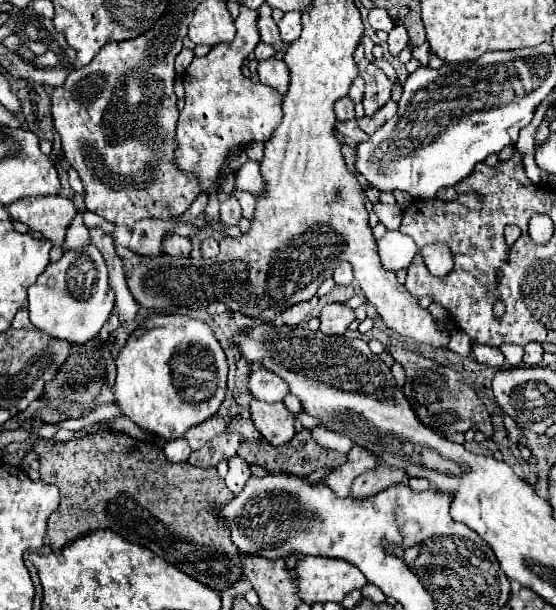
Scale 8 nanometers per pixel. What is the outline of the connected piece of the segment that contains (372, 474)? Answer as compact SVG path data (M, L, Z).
M377 465L377 469L365 471L353 481L351 497L355 499L365 499L371 497L393 483L403 483L405 481L405 471L403 469L393 469L391 465Z

